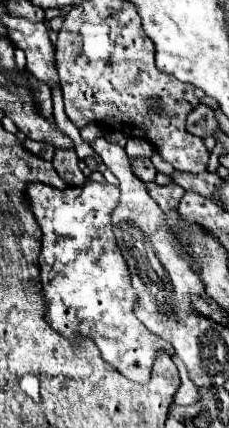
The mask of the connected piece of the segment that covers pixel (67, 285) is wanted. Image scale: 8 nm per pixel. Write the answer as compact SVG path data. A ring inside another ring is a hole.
M87 181L87 185L83 187L67 187L63 191L45 183L31 183L25 189L25 199L27 205L33 205L33 217L37 219L37 225L43 233L43 249L39 253L39 279L43 283L41 291L47 303L45 321L63 337L89 337L99 347L103 359L111 363L119 373L135 383L147 383L157 351L173 355L173 345L169 347L167 341L161 341L161 337L145 329L145 325L133 313L137 293L131 285L129 269L123 261L121 251L117 249L117 239L113 237L111 229L111 213L119 201L119 189L109 183L97 181Z

